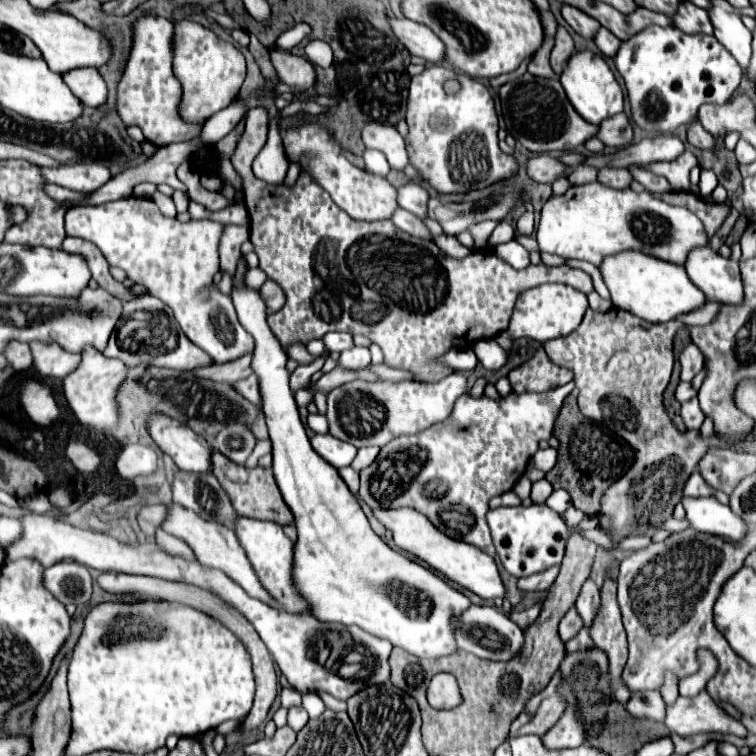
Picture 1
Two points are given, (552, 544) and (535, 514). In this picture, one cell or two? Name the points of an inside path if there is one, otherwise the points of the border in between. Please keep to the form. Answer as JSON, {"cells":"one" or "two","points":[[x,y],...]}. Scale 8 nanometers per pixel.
{"cells":"one","points":[[544,529]]}

